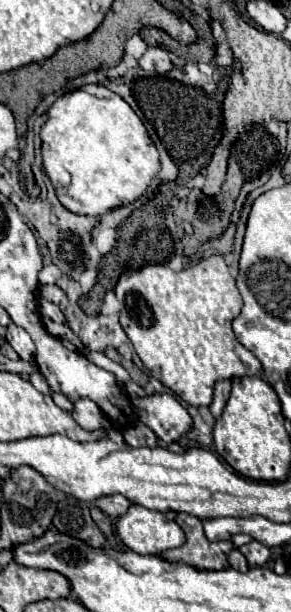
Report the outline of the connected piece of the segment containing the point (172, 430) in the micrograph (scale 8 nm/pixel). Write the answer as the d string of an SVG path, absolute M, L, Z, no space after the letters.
M153 394L131 402L137 420L141 416L141 422L165 444L179 440L191 428L191 416L171 394Z

